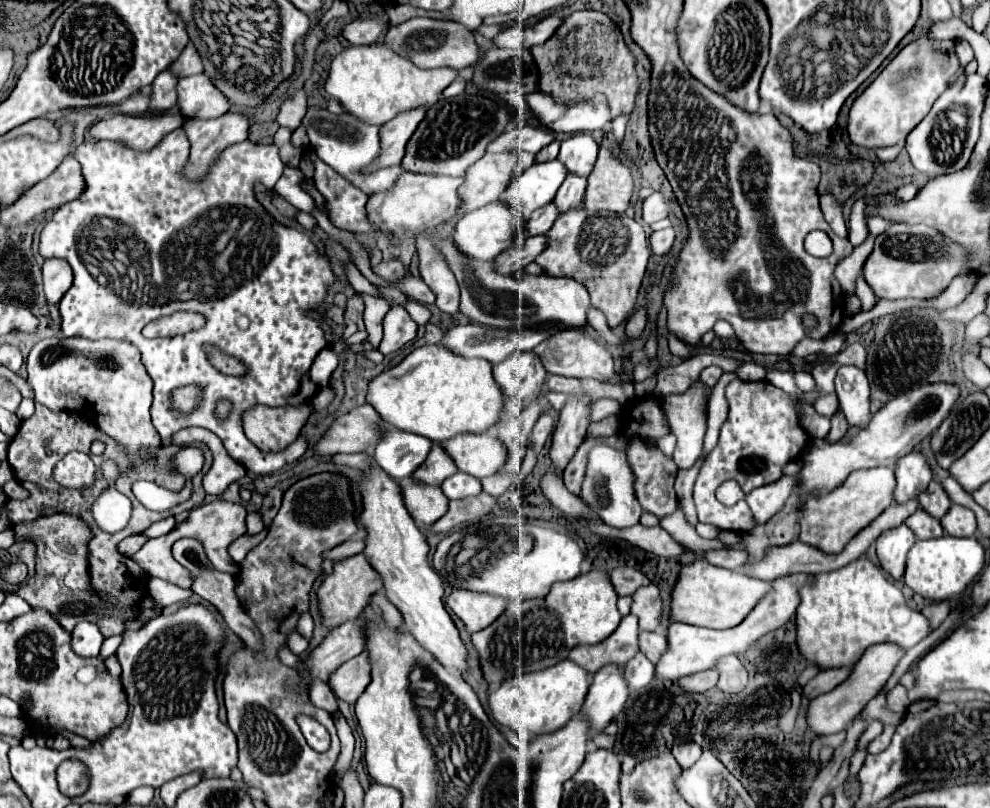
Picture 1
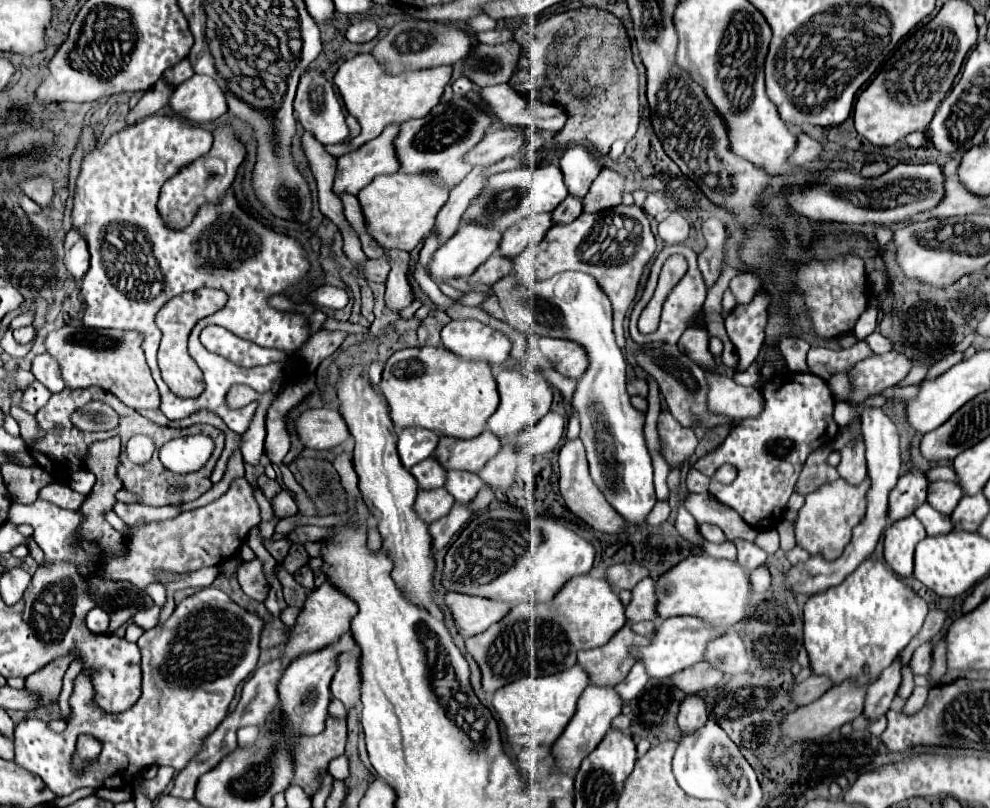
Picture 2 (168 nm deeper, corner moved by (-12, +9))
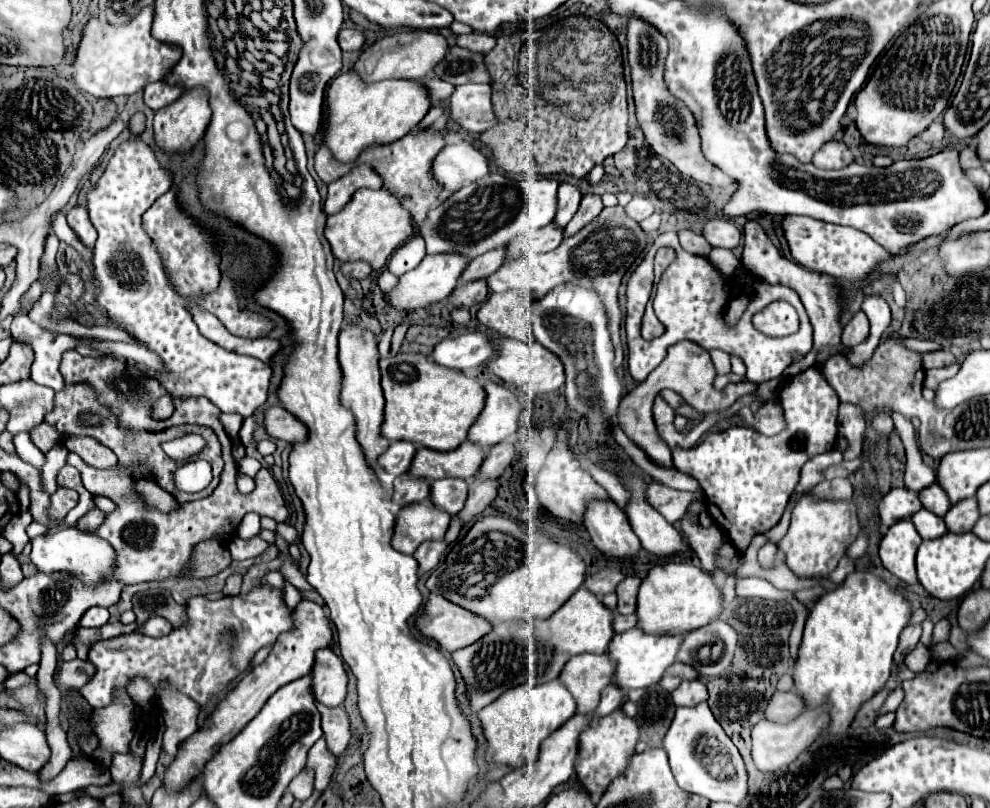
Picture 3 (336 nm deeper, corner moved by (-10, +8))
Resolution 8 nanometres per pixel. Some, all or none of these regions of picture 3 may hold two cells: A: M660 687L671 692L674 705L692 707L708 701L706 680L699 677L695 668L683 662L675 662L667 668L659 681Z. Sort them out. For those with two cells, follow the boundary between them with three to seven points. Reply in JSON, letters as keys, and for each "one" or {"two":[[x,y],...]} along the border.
{"A":{"two":[[698,677],[684,679],[671,692]]}}

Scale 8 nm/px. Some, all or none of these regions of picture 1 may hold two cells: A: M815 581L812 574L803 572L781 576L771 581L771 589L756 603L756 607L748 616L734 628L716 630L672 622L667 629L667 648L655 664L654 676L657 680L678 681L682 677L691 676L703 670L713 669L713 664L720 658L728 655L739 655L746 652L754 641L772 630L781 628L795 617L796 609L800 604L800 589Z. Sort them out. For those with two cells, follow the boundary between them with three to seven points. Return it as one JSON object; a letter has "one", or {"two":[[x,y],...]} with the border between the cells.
{"A":"one"}

